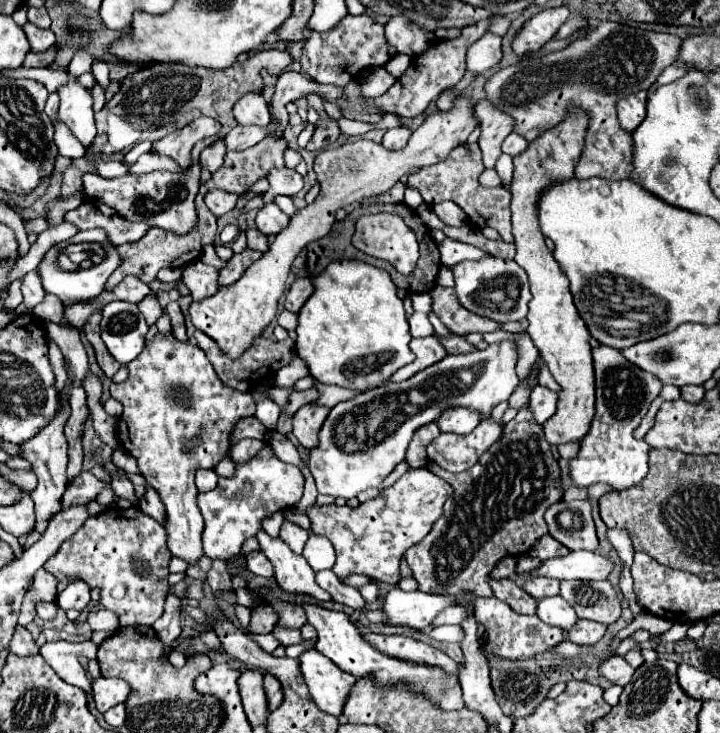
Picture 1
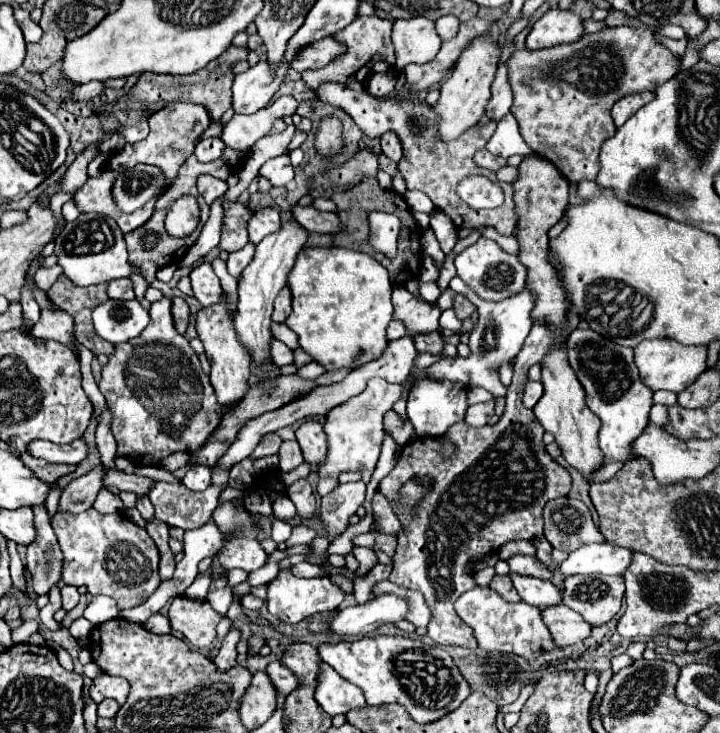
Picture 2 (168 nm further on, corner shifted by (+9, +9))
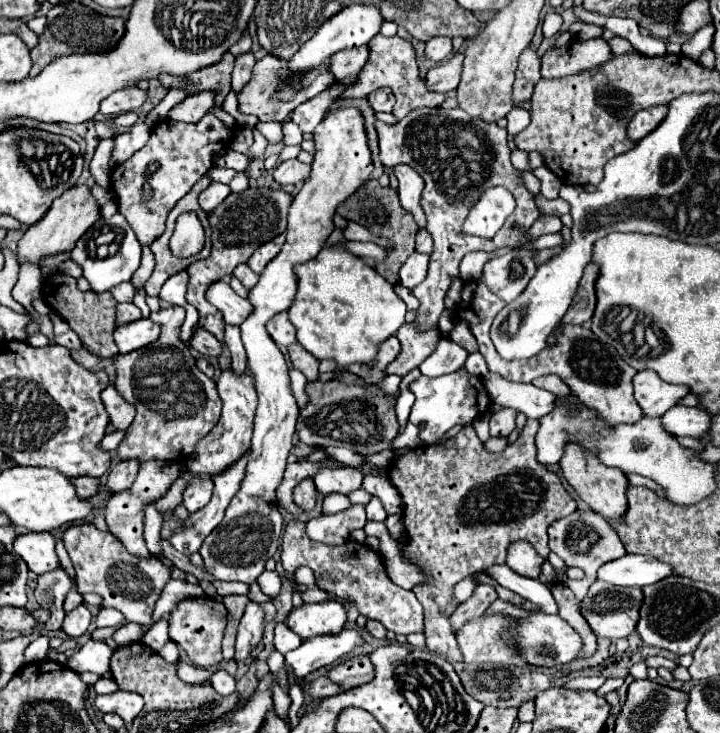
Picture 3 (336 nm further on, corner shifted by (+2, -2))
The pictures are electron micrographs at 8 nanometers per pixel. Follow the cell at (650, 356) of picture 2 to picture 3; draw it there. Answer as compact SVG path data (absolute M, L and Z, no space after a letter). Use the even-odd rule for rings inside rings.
M641 370L633 378L635 400L639 402L643 416L647 418L661 418L671 406L677 404L689 390L685 386L673 386L663 382L657 372Z

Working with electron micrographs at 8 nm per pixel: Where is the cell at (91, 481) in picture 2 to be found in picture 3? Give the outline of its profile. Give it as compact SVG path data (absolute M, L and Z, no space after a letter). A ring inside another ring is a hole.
M127 460L127 462L119 462L107 476L105 488L109 490L109 494L121 492L125 488L129 488L135 482L135 476L139 472L139 460Z

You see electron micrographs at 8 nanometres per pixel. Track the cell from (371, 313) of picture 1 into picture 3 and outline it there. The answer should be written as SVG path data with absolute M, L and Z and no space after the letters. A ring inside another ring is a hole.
M325 246L313 260L295 266L297 294L287 310L297 328L297 342L317 360L333 358L339 368L353 362L373 362L377 346L403 324L407 306L373 266L343 246Z

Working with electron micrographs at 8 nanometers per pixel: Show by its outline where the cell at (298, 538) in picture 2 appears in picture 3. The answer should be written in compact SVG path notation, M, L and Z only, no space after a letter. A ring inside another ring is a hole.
M289 520L281 544L281 564L289 582L295 582L297 568L311 568L315 574L315 586L337 596L339 600L353 602L361 616L381 622L395 634L407 636L411 632L423 632L423 608L419 600L411 590L403 590L391 582L379 552L375 552L367 544L359 544L355 540L347 540L339 546L315 542L307 536L303 520Z

